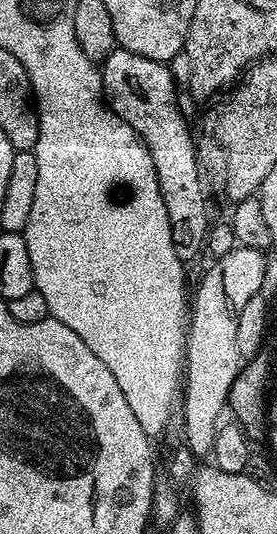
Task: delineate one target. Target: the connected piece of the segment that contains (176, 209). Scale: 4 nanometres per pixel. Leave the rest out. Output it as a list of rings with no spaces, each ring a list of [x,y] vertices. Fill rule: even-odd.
[[[115,46],[107,59],[101,60],[100,70],[102,93],[107,107],[116,112],[125,123],[132,125],[156,165],[164,209],[168,209],[176,257],[190,261],[198,254],[203,254],[212,218],[206,208],[206,191],[202,188],[204,175],[200,170],[196,139],[195,136],[190,136],[190,127],[178,108],[174,74],[167,64],[140,57],[140,53],[125,51],[119,46]]]

